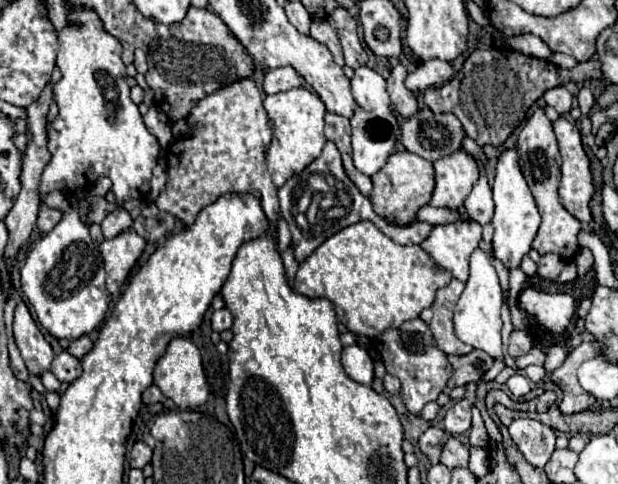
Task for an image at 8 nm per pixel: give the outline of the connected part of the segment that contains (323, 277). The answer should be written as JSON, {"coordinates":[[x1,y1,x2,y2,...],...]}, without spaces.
{"coordinates":[[357,222,341,232,327,238,309,258,299,264,293,288,309,298,329,298,335,304,339,322,343,322,351,332,367,338,375,338,389,326,399,328,399,324,413,320,421,310,429,308,435,300,435,292,451,282,453,274,431,260,431,256,417,244,401,246,387,238,373,222]]}

